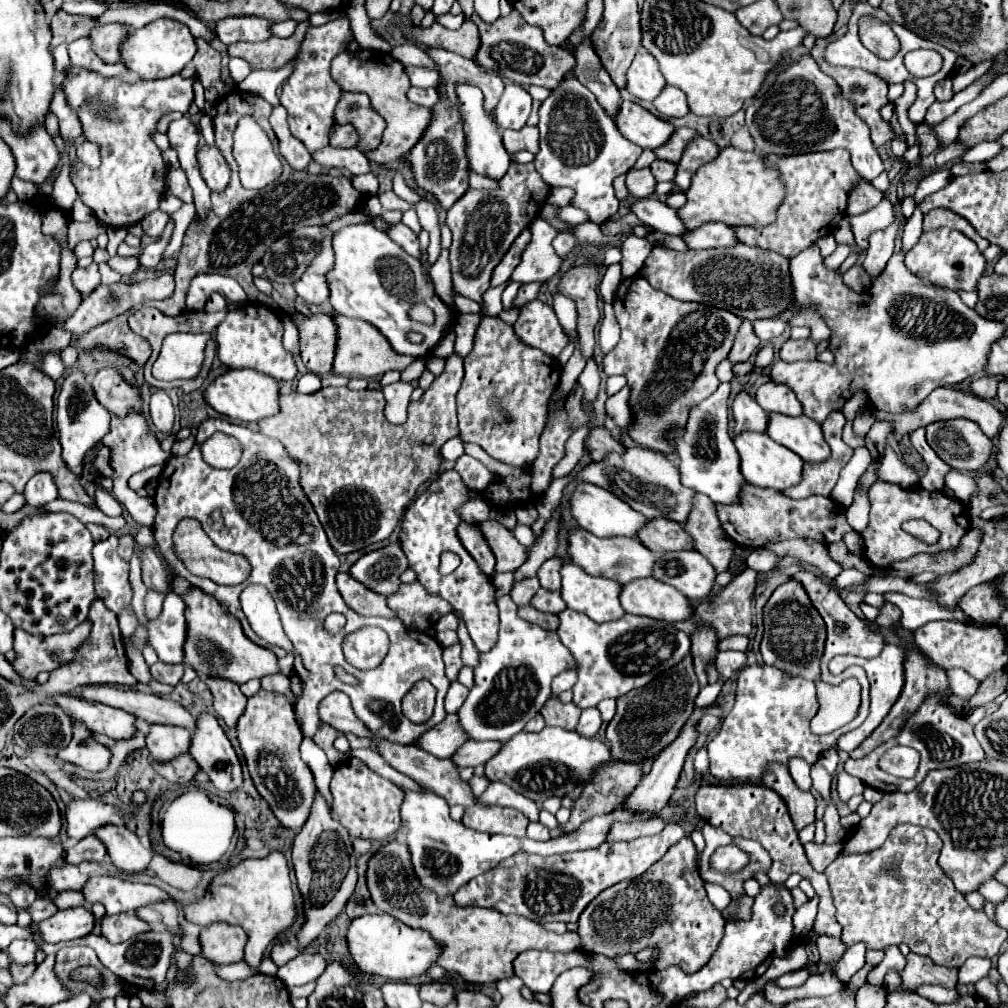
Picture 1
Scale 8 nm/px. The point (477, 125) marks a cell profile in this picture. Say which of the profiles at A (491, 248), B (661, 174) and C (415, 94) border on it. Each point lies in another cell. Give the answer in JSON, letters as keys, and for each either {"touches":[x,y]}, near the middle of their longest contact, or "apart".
{"A":{"touches":[504,173]},"B":"apart","C":"apart"}

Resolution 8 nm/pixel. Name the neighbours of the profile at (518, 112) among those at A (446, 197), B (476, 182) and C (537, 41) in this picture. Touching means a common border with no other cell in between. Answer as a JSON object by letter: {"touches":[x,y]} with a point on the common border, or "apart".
{"A":{"touches":[498,99]},"B":"apart","C":{"touches":[516,83]}}

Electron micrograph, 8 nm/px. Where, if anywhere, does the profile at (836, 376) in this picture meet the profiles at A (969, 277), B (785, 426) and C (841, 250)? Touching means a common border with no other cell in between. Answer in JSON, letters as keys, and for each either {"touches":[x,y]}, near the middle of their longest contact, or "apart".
{"A":{"touches":[926,279]},"B":{"touches":[811,418]},"C":{"touches":[828,267]}}

